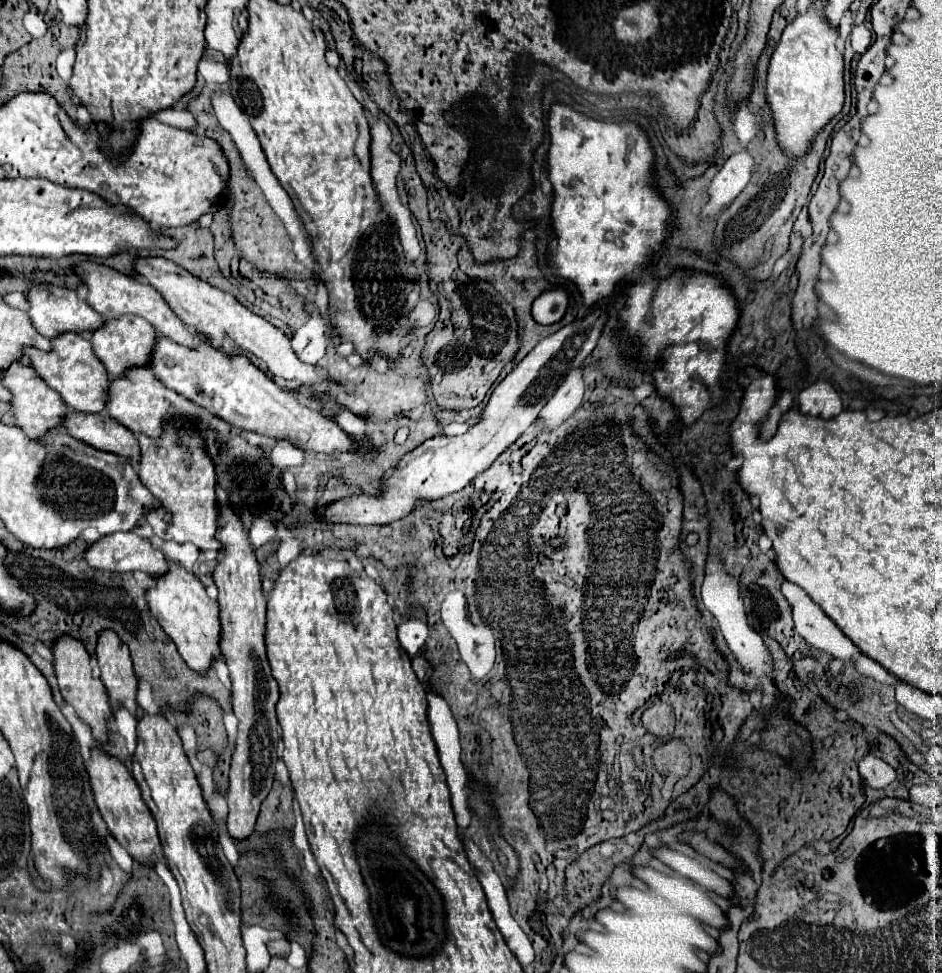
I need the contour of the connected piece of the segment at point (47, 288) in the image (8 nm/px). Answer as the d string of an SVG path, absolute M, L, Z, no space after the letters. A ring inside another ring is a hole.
M33 283L29 289L29 307L29 317L35 329L47 339L53 339L63 333L91 333L105 323L105 319L97 311L93 311L85 301L81 301L75 291L65 287Z

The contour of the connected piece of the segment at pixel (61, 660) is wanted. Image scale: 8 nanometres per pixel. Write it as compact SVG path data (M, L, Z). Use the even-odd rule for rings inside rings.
M63 637L63 639L59 639L59 643L55 643L53 655L55 655L55 673L57 673L57 679L59 679L59 691L65 699L65 703L75 707L79 719L85 721L91 727L91 733L99 743L107 743L109 741L107 721L113 715L113 711L111 711L109 697L107 697L103 681L93 677L91 663L89 663L89 653L85 651L83 643L75 643L75 639Z

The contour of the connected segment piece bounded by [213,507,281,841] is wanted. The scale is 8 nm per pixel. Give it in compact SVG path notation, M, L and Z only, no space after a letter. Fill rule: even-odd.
M219 507L221 519L217 527L217 539L223 545L223 559L217 563L213 581L219 589L221 609L221 651L229 667L233 681L233 713L239 719L237 747L231 759L229 771L229 817L227 831L233 839L245 841L257 823L259 807L269 795L277 763L277 743L281 727L277 723L275 705L279 699L277 681L271 675L265 649L265 611L267 601L263 597L259 581L259 563L249 545L249 533L243 529L243 521L229 507Z

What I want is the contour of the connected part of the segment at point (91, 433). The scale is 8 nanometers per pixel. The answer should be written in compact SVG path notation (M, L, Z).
M71 411L67 419L63 421L63 425L67 433L71 433L75 439L95 449L115 453L119 457L125 457L131 463L139 461L141 449L139 449L139 443L135 441L135 435L127 431L127 427L123 427L119 421L107 415L105 417L103 415L83 415L83 413Z

